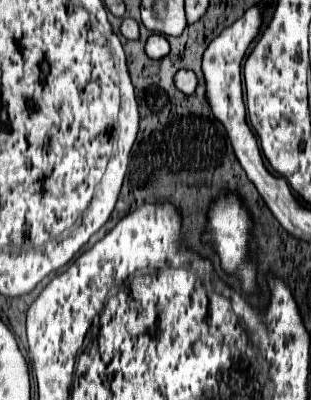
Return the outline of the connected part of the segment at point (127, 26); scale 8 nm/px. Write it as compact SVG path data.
M123 19L121 23L121 33L127 39L137 39L139 37L139 23L135 19Z

